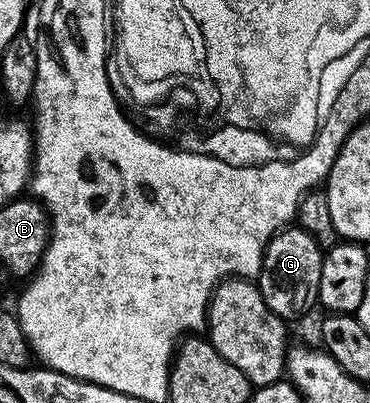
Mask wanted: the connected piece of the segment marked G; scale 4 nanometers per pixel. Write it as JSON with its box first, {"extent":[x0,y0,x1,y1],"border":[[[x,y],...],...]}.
{"extent":[256,225,324,321],"border":[[[287,225],[271,237],[256,282],[264,297],[264,305],[283,321],[295,321],[316,307],[323,254],[324,248],[314,240],[312,233],[297,225]]]}

